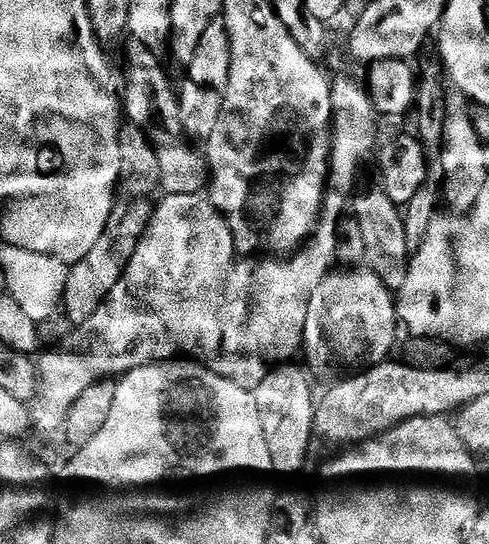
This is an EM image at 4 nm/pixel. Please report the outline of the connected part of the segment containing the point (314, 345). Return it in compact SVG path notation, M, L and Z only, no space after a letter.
M368 266L351 267L349 270L331 270L316 286L312 302L308 302L308 322L304 322L301 351L306 352L305 363L311 373L338 372L341 368L358 370L363 366L383 363L391 355L394 339L400 333L400 321L395 293L391 292Z

